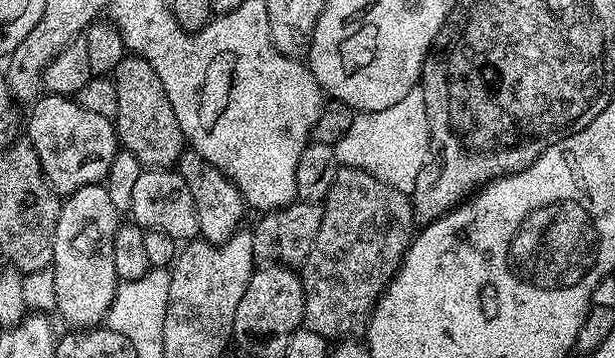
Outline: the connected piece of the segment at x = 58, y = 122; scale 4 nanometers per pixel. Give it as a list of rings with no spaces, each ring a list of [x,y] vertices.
[[[42,94],[32,104],[27,141],[35,149],[50,187],[58,196],[75,193],[81,187],[101,183],[111,169],[119,150],[114,120],[91,113],[76,98],[68,95]]]

